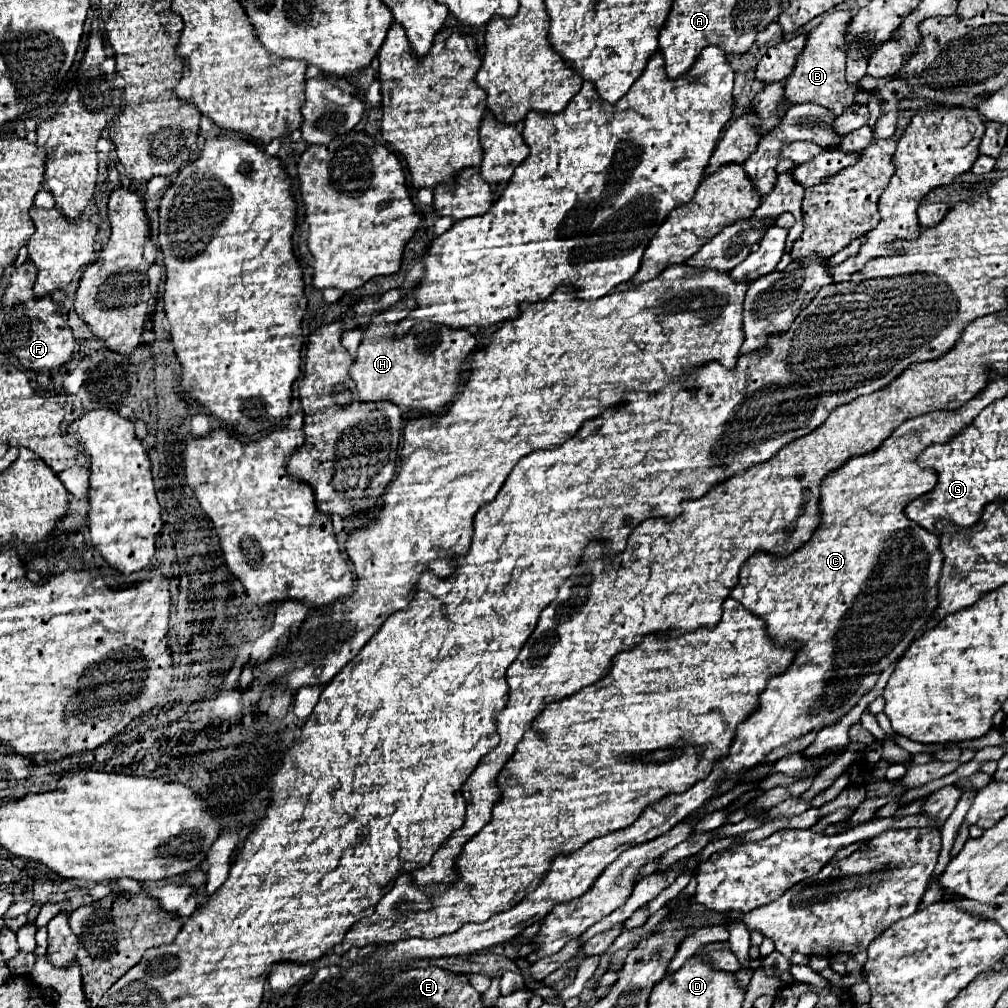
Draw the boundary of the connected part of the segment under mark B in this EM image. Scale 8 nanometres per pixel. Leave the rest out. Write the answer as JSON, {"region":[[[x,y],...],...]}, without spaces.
{"region":[[[831,10],[825,14],[823,22],[807,36],[805,50],[799,54],[791,76],[785,80],[785,96],[791,104],[815,102],[829,108],[835,116],[853,104],[853,96],[859,88],[845,80],[845,36],[851,18],[853,10]]]}

